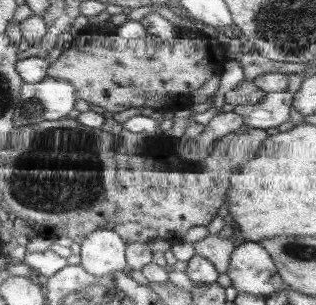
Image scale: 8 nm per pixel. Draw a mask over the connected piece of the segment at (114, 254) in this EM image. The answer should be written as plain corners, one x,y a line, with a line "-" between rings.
98,229
80,245
79,265
92,276
104,276
124,268
124,242
115,231

